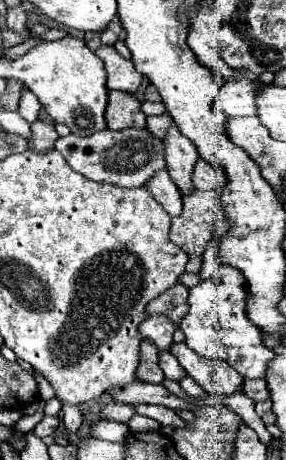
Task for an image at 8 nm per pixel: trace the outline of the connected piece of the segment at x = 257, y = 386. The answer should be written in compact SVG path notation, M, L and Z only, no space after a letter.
M248 378L244 382L244 394L250 396L254 402L260 402L260 400L266 400L270 394L266 390L266 382L262 378Z

